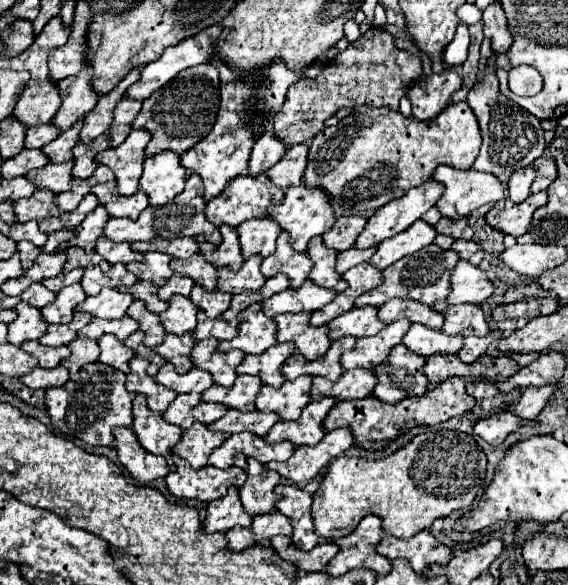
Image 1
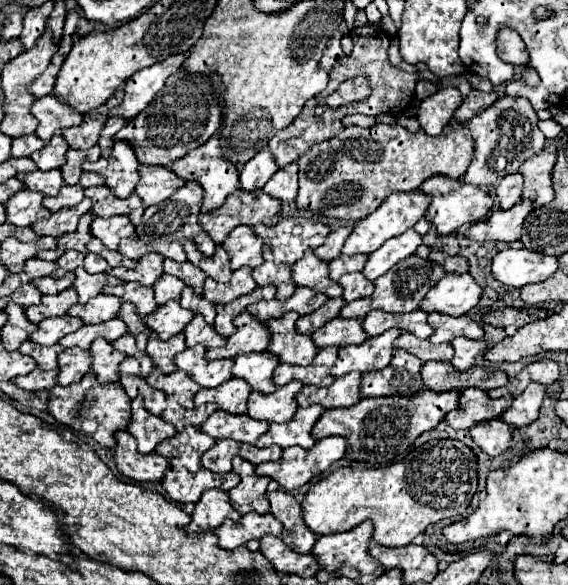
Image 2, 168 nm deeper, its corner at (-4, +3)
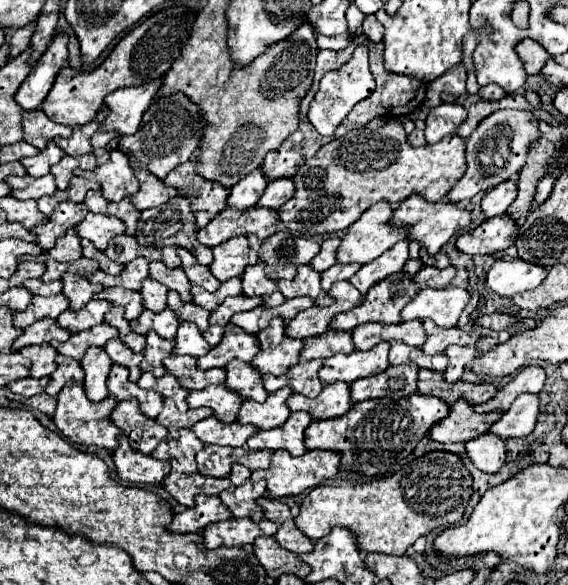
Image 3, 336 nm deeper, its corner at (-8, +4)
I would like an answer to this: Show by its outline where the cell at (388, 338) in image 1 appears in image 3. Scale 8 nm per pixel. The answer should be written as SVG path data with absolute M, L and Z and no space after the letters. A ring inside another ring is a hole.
M384 341L368 351L354 351L350 355L328 357L318 375L324 381L324 385L330 385L334 381L352 383L360 377L378 375L386 371L386 367L390 365L388 351L390 351L390 343Z

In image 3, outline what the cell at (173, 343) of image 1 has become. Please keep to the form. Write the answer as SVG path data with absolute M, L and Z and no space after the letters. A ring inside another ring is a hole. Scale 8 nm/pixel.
M154 331L146 335L146 349L144 349L144 361L140 363L142 371L152 371L156 377L162 377L166 373L166 367L162 361L170 357L174 349L174 341L158 337Z

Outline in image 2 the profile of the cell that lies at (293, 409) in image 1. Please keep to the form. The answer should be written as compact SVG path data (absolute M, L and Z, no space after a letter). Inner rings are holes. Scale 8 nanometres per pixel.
M292 380L290 384L276 388L272 394L258 394L252 392L248 398L248 416L254 420L266 420L266 422L290 422L290 418L296 414L298 404L294 402L294 396L302 390L302 384L298 380Z

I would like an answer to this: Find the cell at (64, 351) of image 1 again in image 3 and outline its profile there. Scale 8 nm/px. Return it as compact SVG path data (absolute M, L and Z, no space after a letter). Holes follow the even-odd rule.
M30 345L30 347L24 347L20 353L32 361L30 377L40 379L40 377L54 373L54 369L56 369L54 359L56 359L58 351L52 345Z

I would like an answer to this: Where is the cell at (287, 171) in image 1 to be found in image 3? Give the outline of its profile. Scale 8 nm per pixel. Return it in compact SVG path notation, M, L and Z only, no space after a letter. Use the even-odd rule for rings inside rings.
M282 177L278 181L268 183L258 205L268 207L268 209L280 209L290 197L294 197L294 181L288 177Z

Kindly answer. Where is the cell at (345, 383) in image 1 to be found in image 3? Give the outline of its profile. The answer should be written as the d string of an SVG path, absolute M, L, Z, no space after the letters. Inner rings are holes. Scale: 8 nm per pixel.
M342 381L334 385L326 385L322 393L314 399L292 393L286 401L292 411L308 411L314 419L332 419L348 413L352 407L350 401L350 385L342 385Z

